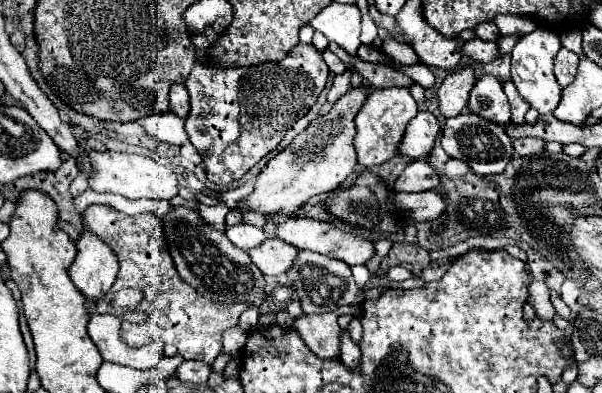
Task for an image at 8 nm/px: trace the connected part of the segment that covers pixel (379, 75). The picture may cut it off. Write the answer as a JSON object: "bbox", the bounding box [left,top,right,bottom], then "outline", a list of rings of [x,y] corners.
{"bbox":[329,43,413,89],"outline":[[[329,43],[329,49],[371,87],[377,87],[377,89],[383,89],[383,87],[409,87],[413,83],[405,73],[395,71],[393,67],[387,67],[387,65],[381,65],[381,63],[365,63],[359,57],[353,57],[347,51],[343,51],[337,43]]]}

